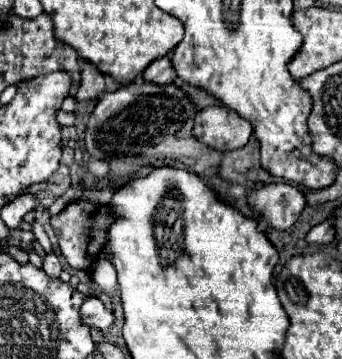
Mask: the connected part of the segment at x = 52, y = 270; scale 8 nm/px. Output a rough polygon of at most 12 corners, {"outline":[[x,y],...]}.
{"outline":[[56,254],[42,258],[42,270],[48,276],[58,278],[62,272]]}

